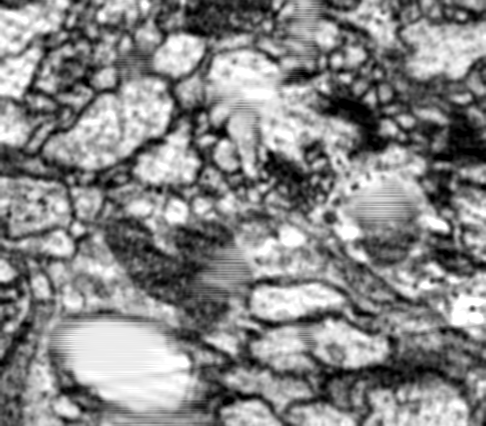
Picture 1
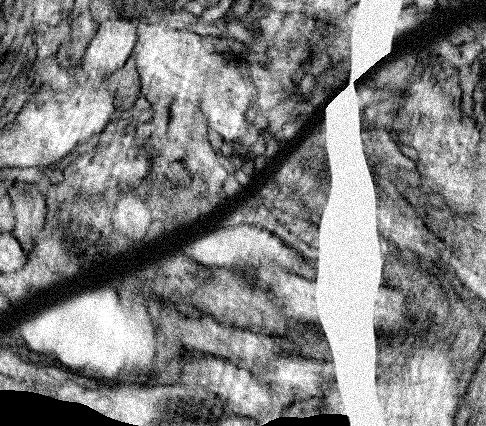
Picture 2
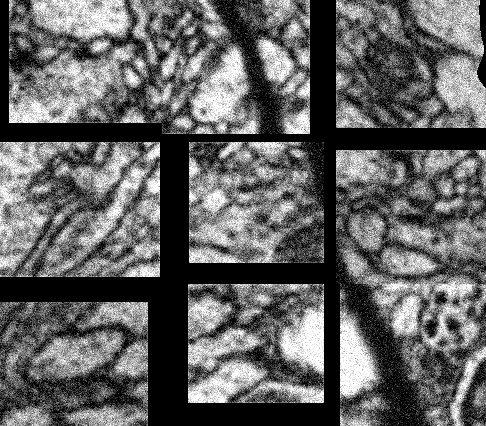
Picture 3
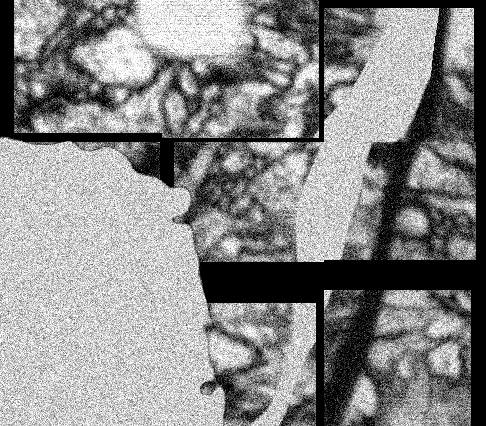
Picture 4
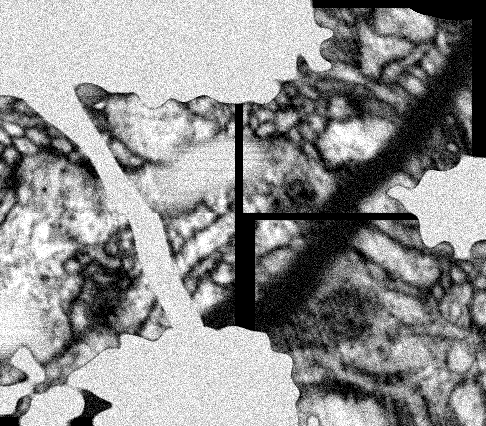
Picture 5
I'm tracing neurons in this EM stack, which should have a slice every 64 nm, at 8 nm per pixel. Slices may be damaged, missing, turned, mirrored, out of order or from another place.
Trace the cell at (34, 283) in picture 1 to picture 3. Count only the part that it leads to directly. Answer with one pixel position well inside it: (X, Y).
(407, 313)

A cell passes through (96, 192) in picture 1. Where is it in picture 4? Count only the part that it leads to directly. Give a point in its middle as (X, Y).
(463, 250)

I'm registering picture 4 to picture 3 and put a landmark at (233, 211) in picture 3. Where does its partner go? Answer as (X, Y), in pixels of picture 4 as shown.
(253, 251)

